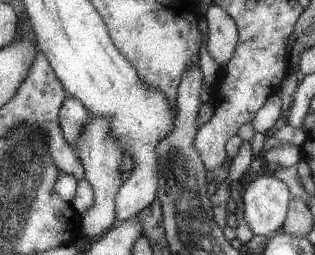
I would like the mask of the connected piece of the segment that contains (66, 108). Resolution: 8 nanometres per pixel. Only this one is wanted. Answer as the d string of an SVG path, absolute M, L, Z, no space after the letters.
M75 97L65 99L58 114L58 121L64 139L74 148L76 140L81 136L84 126L88 123L88 110Z

